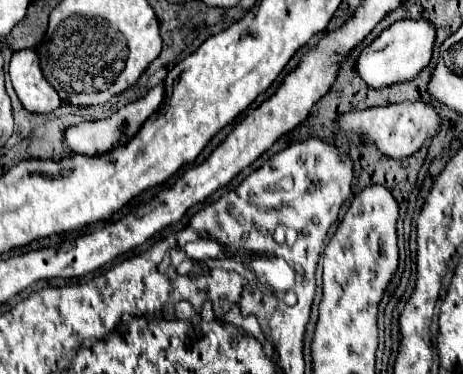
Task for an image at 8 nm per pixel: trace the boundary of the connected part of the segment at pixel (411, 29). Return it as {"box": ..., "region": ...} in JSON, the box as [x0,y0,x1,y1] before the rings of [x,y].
{"box":[357,19,435,87],"region":[[[405,19],[387,27],[371,45],[363,49],[357,61],[357,73],[369,87],[389,87],[391,83],[415,79],[431,61],[435,43],[435,25],[427,19]]]}

